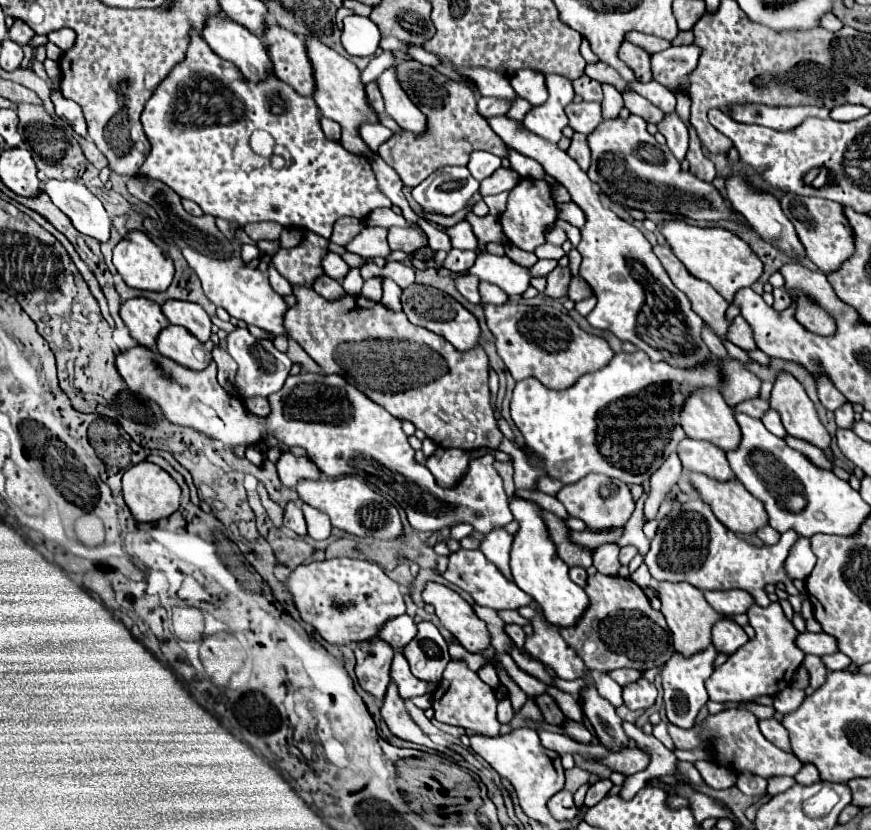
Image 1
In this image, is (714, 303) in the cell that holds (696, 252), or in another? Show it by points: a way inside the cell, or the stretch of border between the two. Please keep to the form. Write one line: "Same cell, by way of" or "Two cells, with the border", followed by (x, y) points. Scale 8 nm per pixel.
Two cells, with the border (667, 244), (669, 244), (673, 253), (681, 260), (681, 263), (685, 265), (687, 271), (690, 271), (697, 279), (702, 279), (709, 283), (730, 304)

